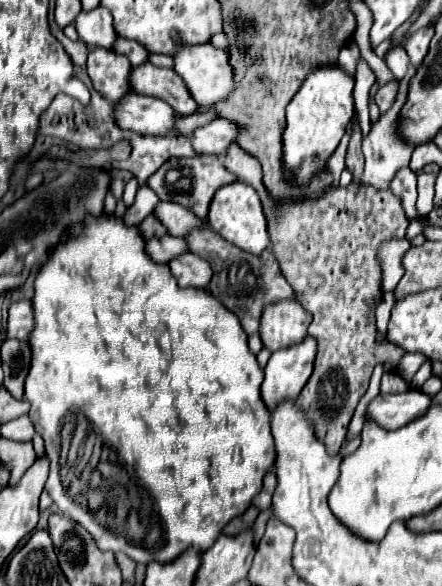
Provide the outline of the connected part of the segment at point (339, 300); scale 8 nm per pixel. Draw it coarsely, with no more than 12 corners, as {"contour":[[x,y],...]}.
{"contour":[[391,190],[261,198],[271,250],[309,308],[315,368],[295,404],[339,454],[379,362],[379,246],[409,226]]}

